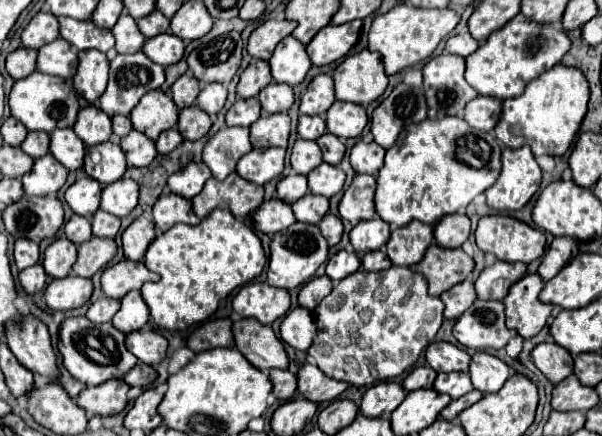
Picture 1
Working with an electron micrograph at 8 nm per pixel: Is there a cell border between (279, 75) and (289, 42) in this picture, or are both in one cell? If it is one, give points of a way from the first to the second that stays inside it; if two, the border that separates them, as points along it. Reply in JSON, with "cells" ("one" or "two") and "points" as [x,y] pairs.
{"cells":"one","points":[[281,75]]}

